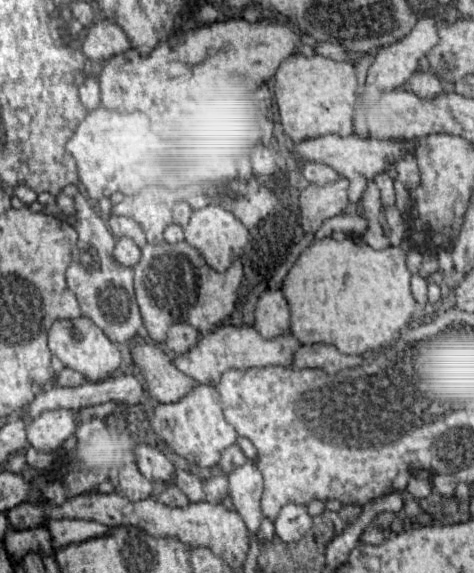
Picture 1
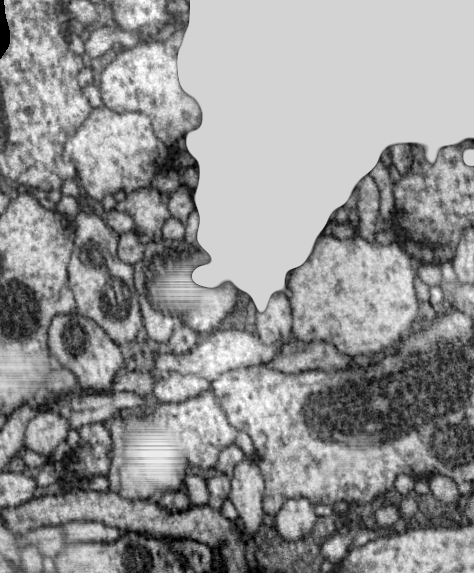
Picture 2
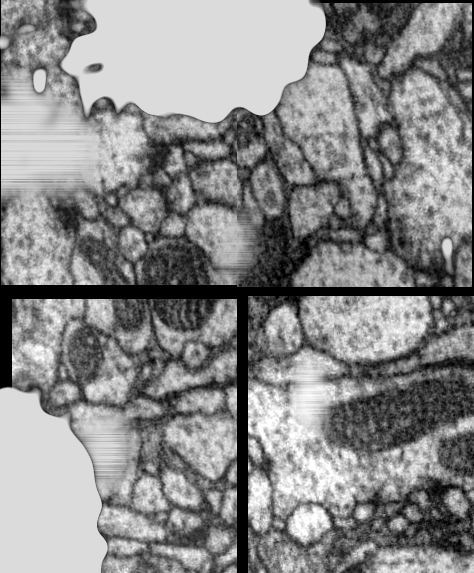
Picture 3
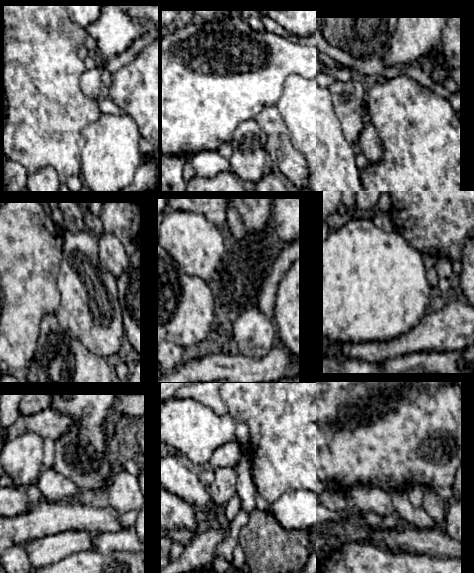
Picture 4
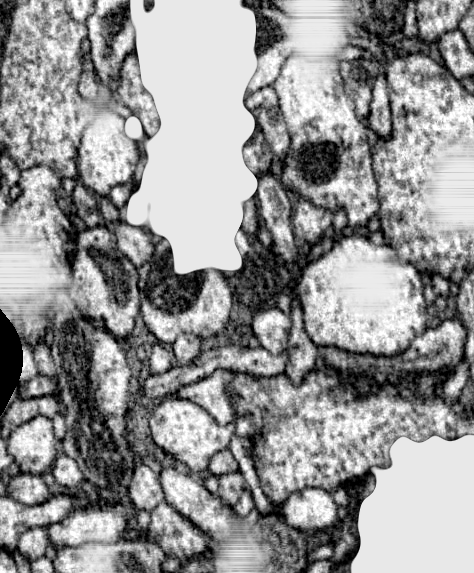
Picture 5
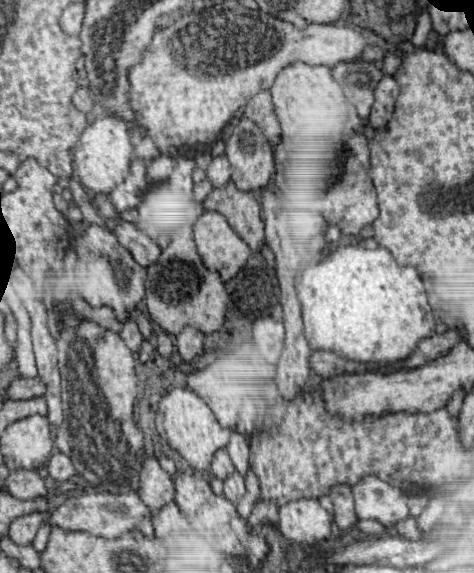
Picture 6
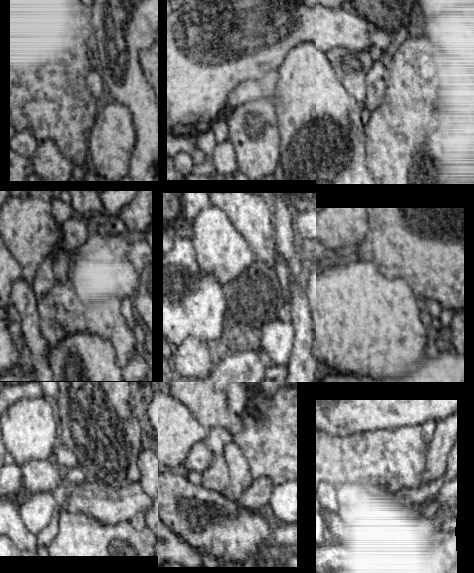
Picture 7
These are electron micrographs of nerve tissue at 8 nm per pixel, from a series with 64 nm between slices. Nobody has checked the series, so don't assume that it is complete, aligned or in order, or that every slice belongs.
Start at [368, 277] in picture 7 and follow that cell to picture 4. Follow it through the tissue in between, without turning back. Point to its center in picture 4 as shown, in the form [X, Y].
[359, 283]

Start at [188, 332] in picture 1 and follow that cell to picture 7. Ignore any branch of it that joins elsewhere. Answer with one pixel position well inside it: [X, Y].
[193, 360]

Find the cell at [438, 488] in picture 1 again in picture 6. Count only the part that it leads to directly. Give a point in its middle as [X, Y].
[452, 517]

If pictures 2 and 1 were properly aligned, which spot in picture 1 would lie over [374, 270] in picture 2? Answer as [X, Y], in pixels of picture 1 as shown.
[374, 270]

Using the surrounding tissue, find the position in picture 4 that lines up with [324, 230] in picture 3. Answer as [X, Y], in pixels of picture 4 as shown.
[335, 211]

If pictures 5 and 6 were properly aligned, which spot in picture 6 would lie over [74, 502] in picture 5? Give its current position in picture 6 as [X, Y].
[67, 496]

